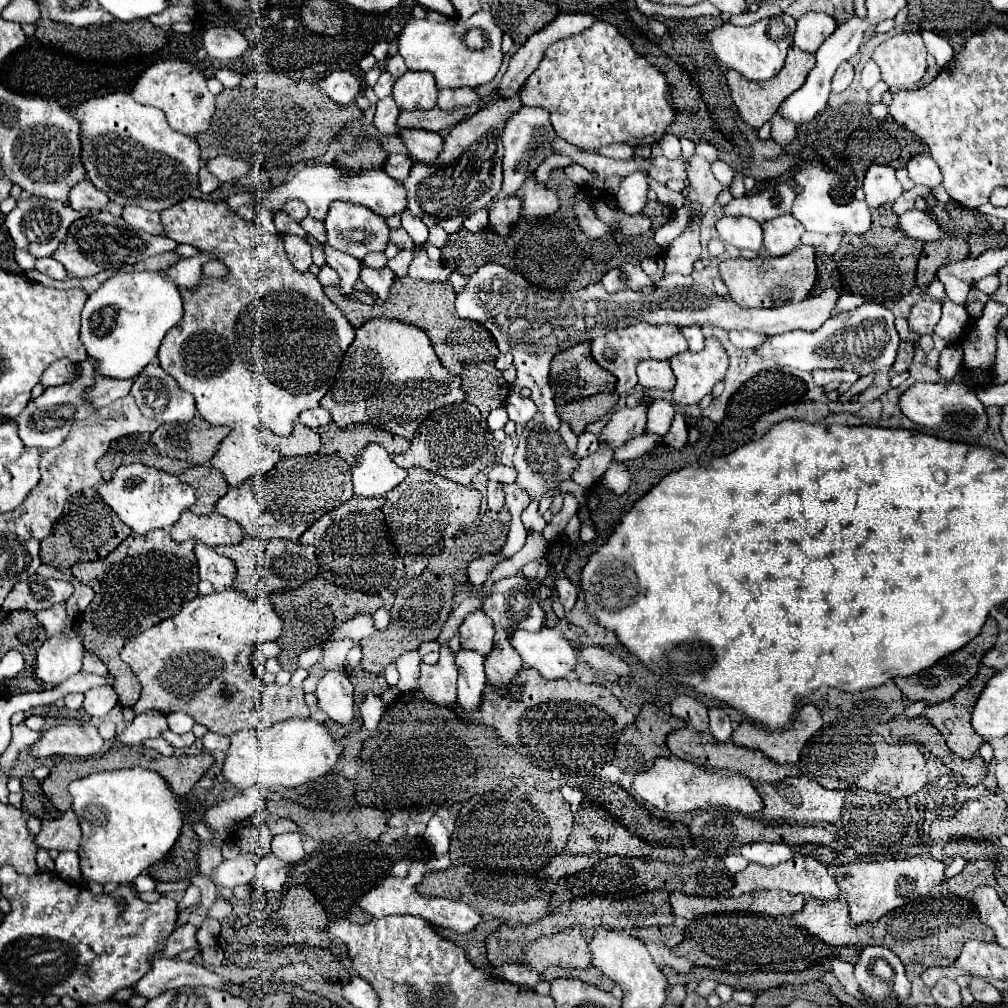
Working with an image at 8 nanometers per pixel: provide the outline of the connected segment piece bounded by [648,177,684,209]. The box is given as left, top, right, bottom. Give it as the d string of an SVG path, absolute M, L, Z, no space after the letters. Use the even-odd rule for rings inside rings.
M648 179L648 185L650 185L650 189L658 195L658 201L660 203L664 203L664 205L668 205L670 209L680 209L682 207L682 193L676 193L676 191L672 191L672 189L668 189L664 183L660 183L660 181L656 181L656 179Z

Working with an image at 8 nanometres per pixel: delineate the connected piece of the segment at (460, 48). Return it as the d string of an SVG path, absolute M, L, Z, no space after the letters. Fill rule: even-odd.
M486 3L486 11L482 9L476 15L472 15L468 21L456 23L456 25L434 23L428 19L410 19L398 37L398 55L404 57L406 67L410 71L430 71L436 79L438 89L442 89L442 87L450 87L450 89L480 87L480 85L492 81L500 69L502 57L504 57L502 49L500 49L500 41L502 41L500 27L492 21L492 15L490 15L488 3ZM472 27L482 29L482 33L488 41L488 45L480 51L468 49L462 41L462 35Z

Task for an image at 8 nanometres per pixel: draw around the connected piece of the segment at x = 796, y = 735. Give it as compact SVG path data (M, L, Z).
M804 705L790 729L766 731L756 723L744 721L732 733L732 743L748 749L758 749L778 765L798 763L802 747L820 727L822 727L820 709L814 705Z

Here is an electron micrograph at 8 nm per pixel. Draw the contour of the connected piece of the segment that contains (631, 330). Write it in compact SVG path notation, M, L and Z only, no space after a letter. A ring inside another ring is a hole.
M638 323L634 327L626 327L626 329L616 329L610 331L598 339L592 341L592 357L594 361L608 369L618 381L616 381L616 393L628 393L632 391L632 387L638 383L636 377L636 365L644 359L660 359L660 361L668 361L670 357L684 353L688 349L686 339L680 335L678 327L674 325L648 325L648 323Z

